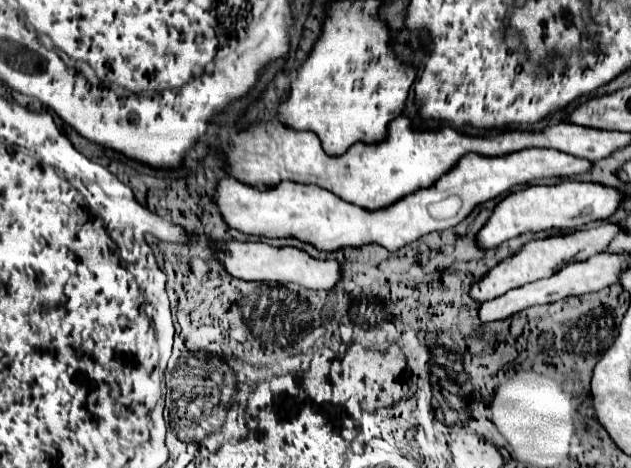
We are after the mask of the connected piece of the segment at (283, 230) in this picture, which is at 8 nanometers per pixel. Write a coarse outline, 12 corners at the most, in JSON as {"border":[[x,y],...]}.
{"border":[[561,151],[465,155],[431,187],[363,211],[317,185],[251,189],[213,201],[245,235],[319,251],[395,253],[477,205],[587,173]]}

